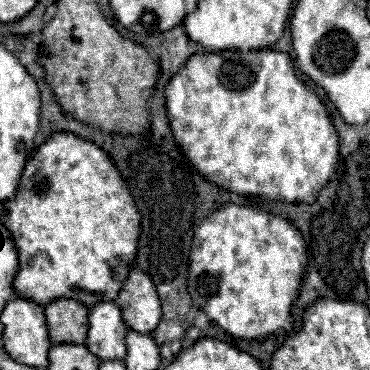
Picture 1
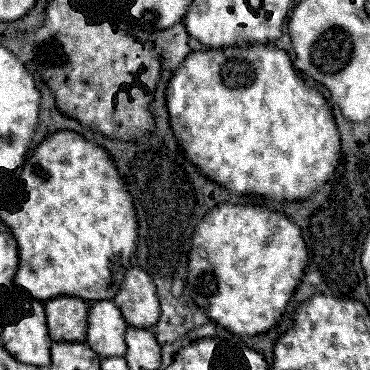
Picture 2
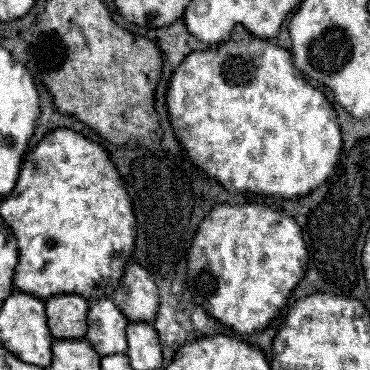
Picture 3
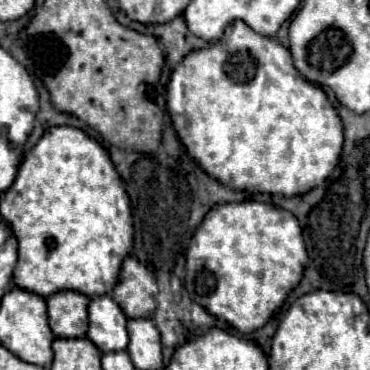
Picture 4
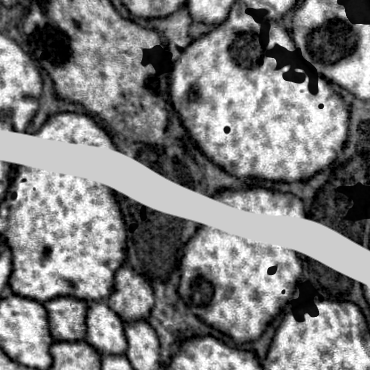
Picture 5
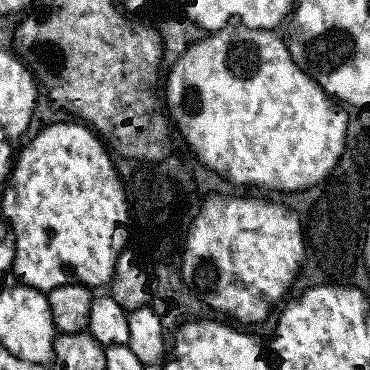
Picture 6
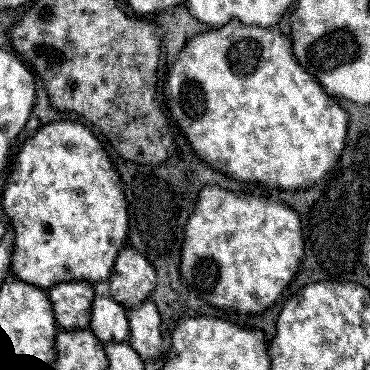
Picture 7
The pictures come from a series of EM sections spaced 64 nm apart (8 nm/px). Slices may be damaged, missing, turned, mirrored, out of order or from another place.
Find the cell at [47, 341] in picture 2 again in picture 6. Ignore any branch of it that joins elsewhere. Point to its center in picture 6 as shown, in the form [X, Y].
[23, 320]

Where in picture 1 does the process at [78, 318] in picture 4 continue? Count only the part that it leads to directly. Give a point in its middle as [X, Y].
[68, 323]

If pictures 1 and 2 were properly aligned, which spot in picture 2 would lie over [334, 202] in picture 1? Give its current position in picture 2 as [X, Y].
[334, 202]

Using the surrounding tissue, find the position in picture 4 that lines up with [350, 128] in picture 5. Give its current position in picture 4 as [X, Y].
[346, 140]

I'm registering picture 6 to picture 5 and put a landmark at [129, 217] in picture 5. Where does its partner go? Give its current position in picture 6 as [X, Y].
[135, 201]

